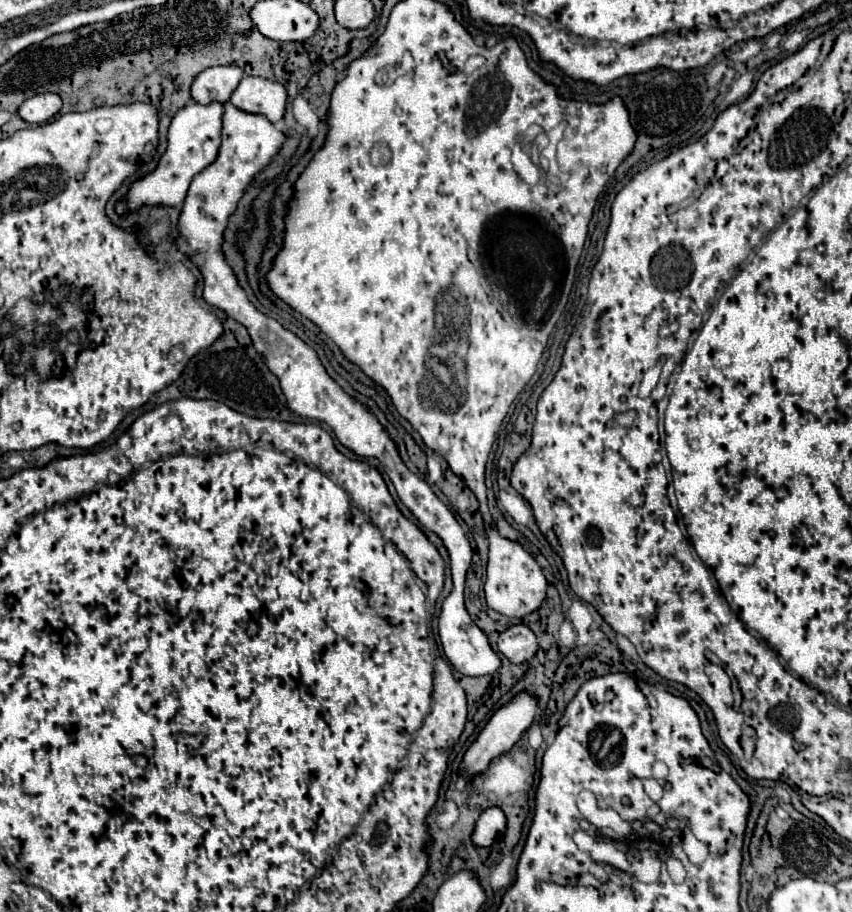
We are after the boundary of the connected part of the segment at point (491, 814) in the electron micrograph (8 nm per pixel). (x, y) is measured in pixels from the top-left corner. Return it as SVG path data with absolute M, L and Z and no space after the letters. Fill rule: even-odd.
M488 808L480 814L474 832L472 832L472 844L478 848L488 848L494 844L496 836L500 834L500 830L506 832L506 818L502 814L502 810L498 808Z

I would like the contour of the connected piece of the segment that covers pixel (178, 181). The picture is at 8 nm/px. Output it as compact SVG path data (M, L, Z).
M190 102L182 110L178 110L168 128L168 148L162 154L158 166L132 182L126 196L116 202L116 214L126 216L132 210L140 210L142 206L180 206L192 178L204 170L208 164L216 160L220 146L220 130L222 130L222 104L212 102L208 106Z

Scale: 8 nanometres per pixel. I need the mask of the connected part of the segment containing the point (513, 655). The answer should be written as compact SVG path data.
M516 624L510 626L508 630L504 630L498 638L498 650L514 664L526 662L530 660L536 650L538 650L538 642L534 632L526 626L526 624Z

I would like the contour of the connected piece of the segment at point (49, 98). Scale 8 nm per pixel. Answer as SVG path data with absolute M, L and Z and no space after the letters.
M38 94L34 98L28 98L20 108L18 114L22 120L32 124L42 124L50 120L54 114L58 114L62 108L62 100L58 94Z

